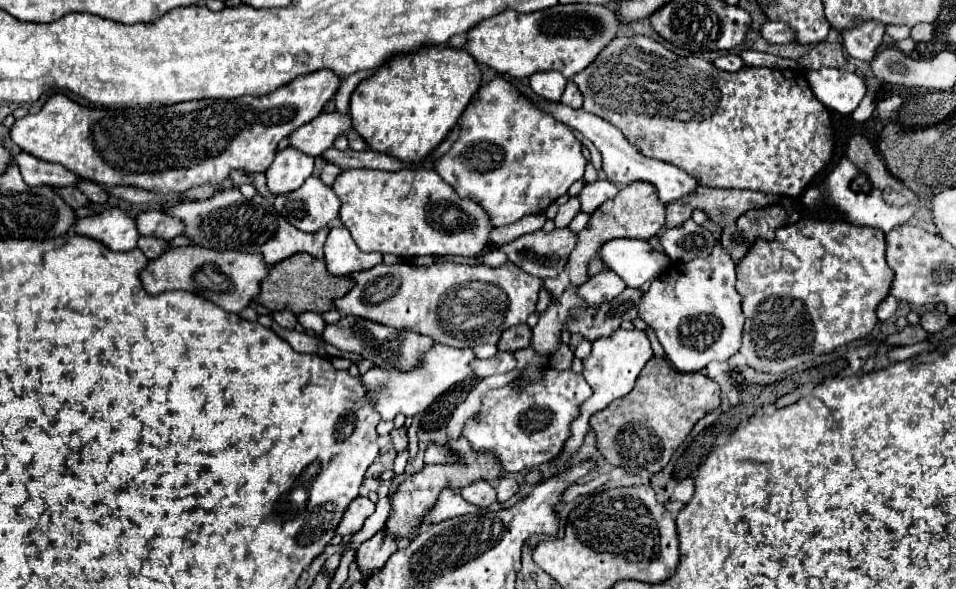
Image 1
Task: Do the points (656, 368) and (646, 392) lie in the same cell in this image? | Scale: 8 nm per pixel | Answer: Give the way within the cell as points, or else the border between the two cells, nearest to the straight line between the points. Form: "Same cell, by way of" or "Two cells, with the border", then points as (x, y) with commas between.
Same cell, by way of (651, 380)

